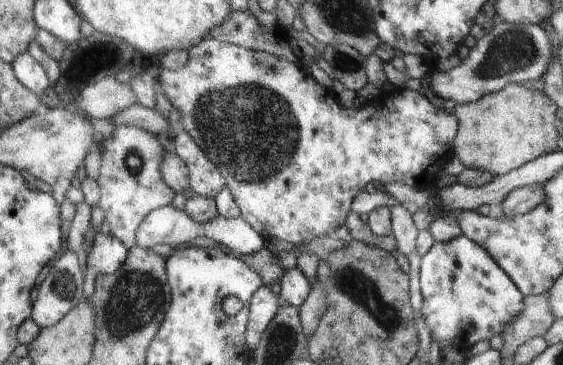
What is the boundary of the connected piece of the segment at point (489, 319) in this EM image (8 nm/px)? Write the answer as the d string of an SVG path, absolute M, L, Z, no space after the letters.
M465 234L446 243L435 241L421 257L420 288L423 297L420 312L432 332L432 338L440 346L451 344L462 349L473 346L480 340L491 340L493 336L501 335L523 308L522 291L490 253Z

